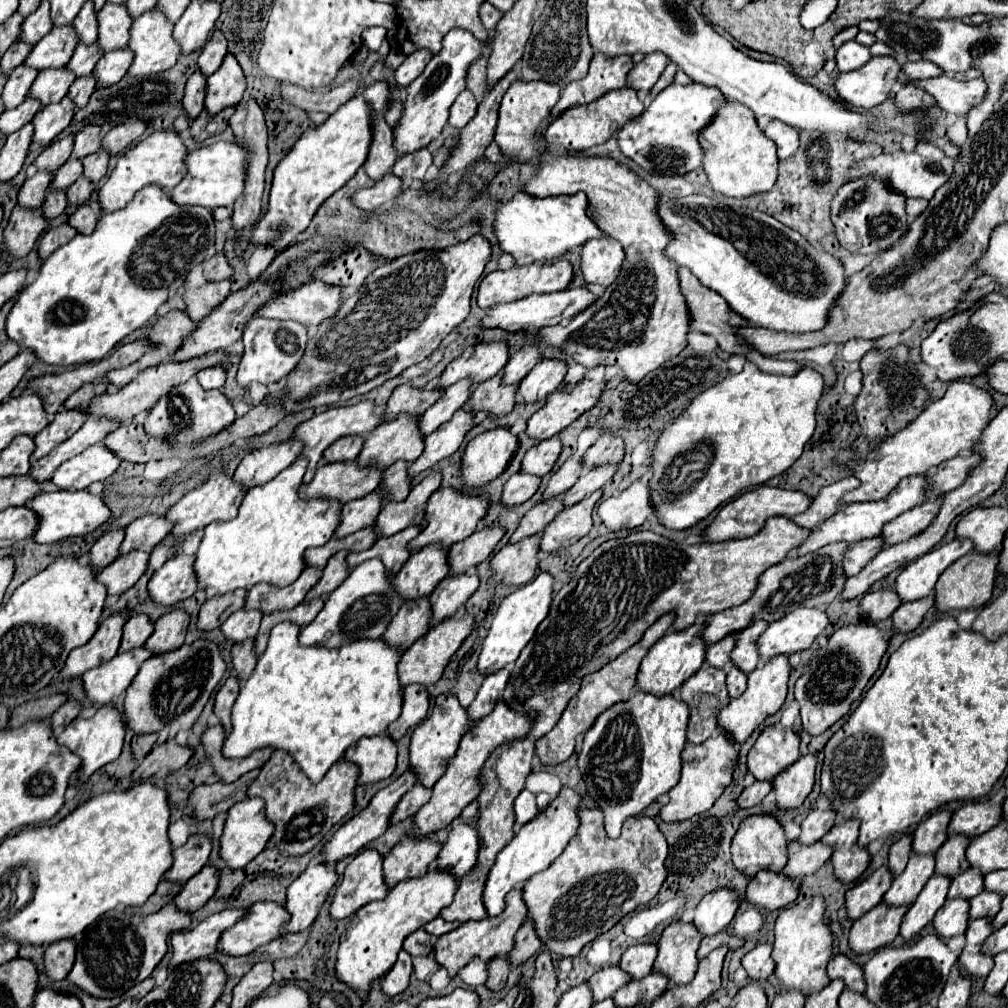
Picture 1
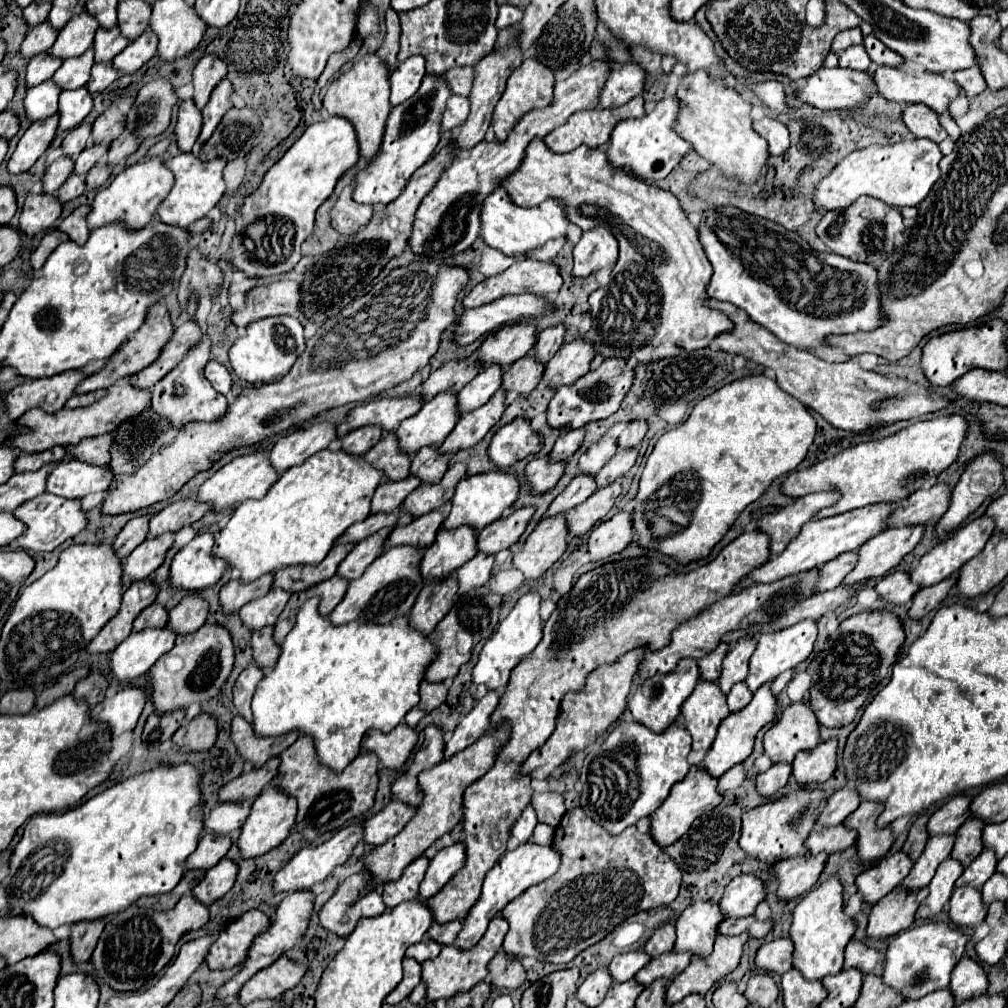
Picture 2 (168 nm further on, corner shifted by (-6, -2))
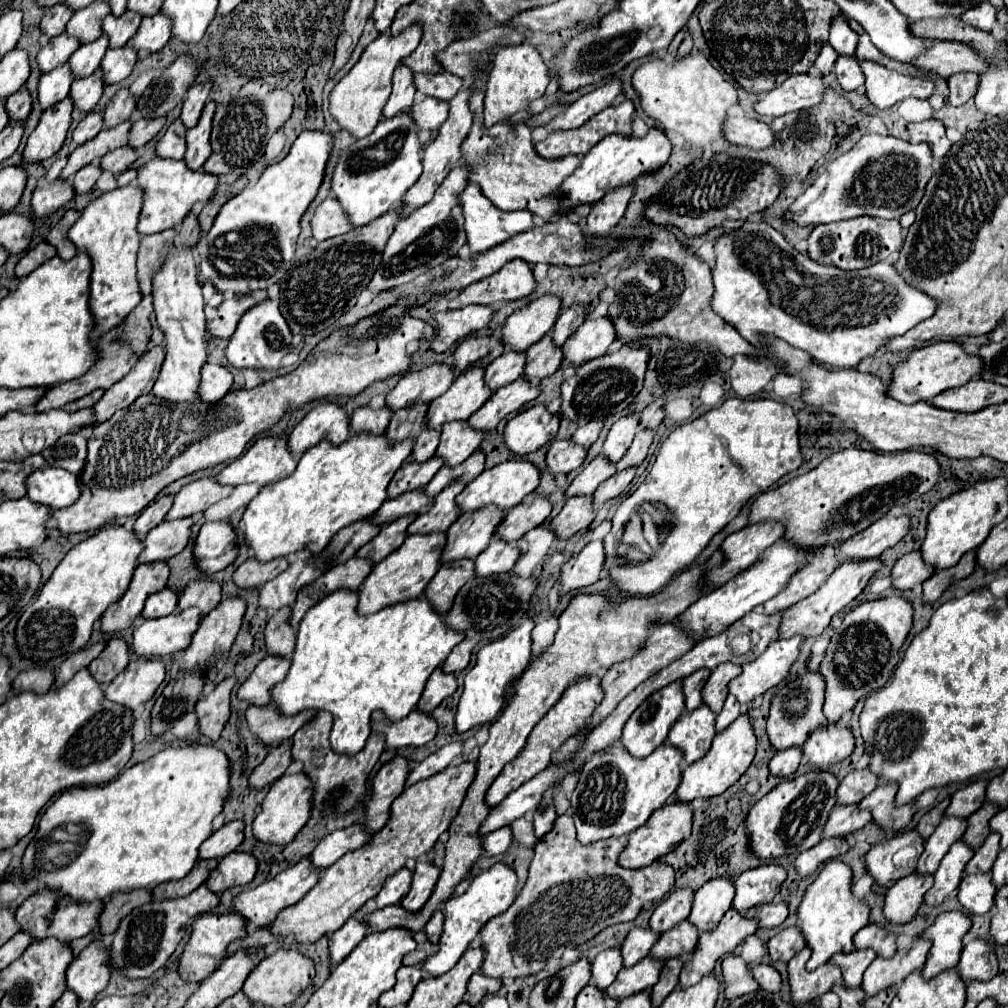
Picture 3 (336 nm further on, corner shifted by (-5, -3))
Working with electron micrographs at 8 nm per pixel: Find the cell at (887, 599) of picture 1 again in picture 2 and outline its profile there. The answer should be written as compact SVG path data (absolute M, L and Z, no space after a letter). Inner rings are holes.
M895 572L895 574L881 578L875 584L875 590L877 590L879 598L883 598L885 602L907 604L913 598L913 594L917 592L917 586L913 586L913 582L909 582L909 574Z

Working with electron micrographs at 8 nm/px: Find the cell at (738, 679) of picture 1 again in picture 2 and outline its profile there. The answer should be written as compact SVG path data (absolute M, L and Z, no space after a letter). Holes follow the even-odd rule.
M737 682L737 684L731 688L731 692L729 692L729 696L727 696L727 702L729 702L729 710L731 710L731 712L737 712L737 710L741 710L747 702L751 702L751 690L747 688L747 684L745 684L745 682Z

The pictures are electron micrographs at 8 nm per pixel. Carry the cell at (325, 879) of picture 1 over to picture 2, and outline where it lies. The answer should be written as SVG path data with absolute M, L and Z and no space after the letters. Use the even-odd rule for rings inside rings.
M295 890L295 892L289 892L285 894L285 898L281 900L281 904L277 906L277 912L271 920L271 928L261 934L257 938L257 942L253 942L245 962L243 962L243 970L239 974L233 976L233 980L229 980L227 984L223 984L217 992L217 998L227 998L227 996L235 996L239 992L239 988L255 974L259 972L261 968L267 968L271 966L279 956L283 956L285 952L289 952L295 944L299 944L307 932L307 926L309 926L309 918L311 918L311 912L313 912L313 900L315 900L315 894L311 890Z

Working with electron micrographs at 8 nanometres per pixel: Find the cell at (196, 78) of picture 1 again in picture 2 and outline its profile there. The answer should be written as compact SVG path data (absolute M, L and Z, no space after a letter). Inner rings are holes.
M193 98L183 100L179 106L179 120L175 128L177 144L183 152L191 152L199 134L201 134L203 122L201 122L201 110L195 106Z

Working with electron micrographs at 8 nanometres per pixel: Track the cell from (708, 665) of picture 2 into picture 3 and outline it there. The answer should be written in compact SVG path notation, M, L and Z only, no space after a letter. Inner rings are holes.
M696 671L696 675L690 675L688 679L682 681L682 691L684 691L684 699L686 699L686 711L694 711L702 705L700 701L700 691L708 679L708 671Z

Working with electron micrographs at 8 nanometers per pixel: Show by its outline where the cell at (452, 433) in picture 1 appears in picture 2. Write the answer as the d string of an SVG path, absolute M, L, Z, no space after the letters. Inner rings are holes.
M497 390L489 402L485 402L481 408L463 414L457 422L457 426L451 430L451 434L445 438L445 442L439 446L441 454L455 454L459 450L475 446L489 430L495 426L505 410L505 392Z

